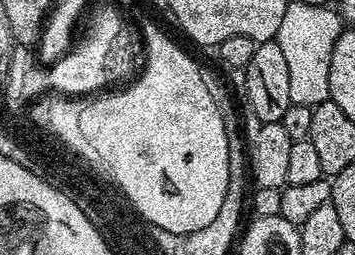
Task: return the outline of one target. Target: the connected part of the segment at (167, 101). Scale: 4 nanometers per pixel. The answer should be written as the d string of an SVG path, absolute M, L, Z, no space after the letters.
M149 22L143 26L143 35L145 43L145 65L132 81L124 88L118 89L118 94L109 94L106 98L103 96L94 97L81 110L79 123L81 125L82 134L92 145L96 155L103 164L110 169L111 176L114 178L117 186L128 198L130 206L151 225L157 225L172 234L190 234L191 232L199 232L203 228L207 228L207 224L211 224L211 220L215 220L215 216L219 216L219 208L222 207L223 200L227 196L227 184L229 183L229 145L227 144L227 132L223 124L223 116L219 116L219 108L215 108L215 100L211 100L211 92L207 92L207 84L205 83L206 75L201 74L199 67L193 63L193 58L185 50L180 50L155 23Z

